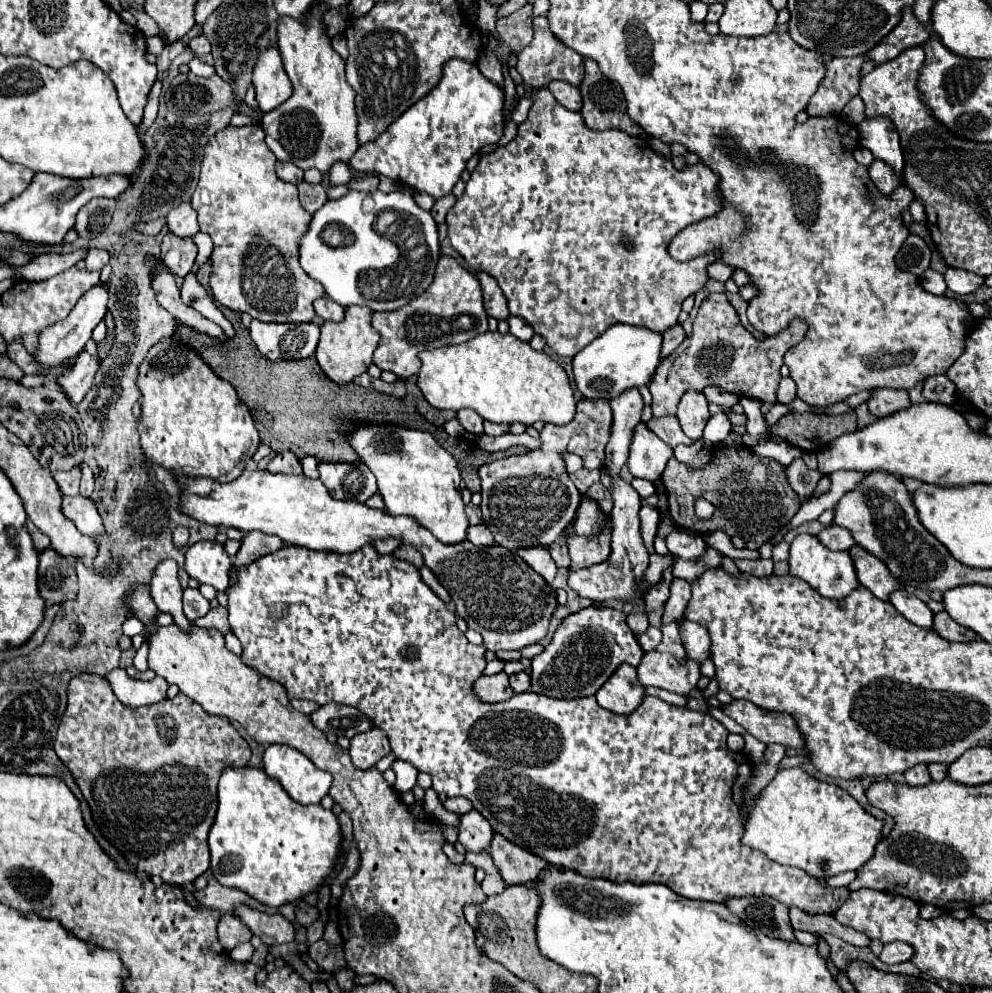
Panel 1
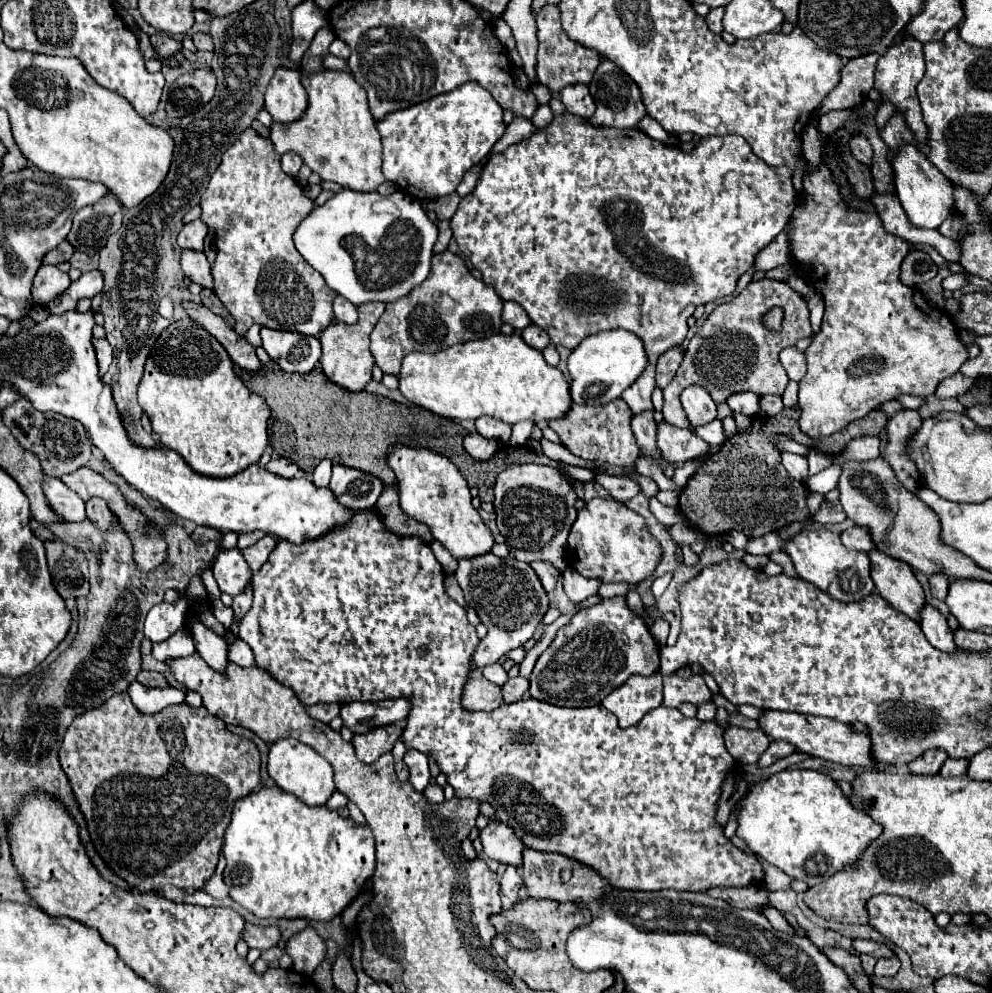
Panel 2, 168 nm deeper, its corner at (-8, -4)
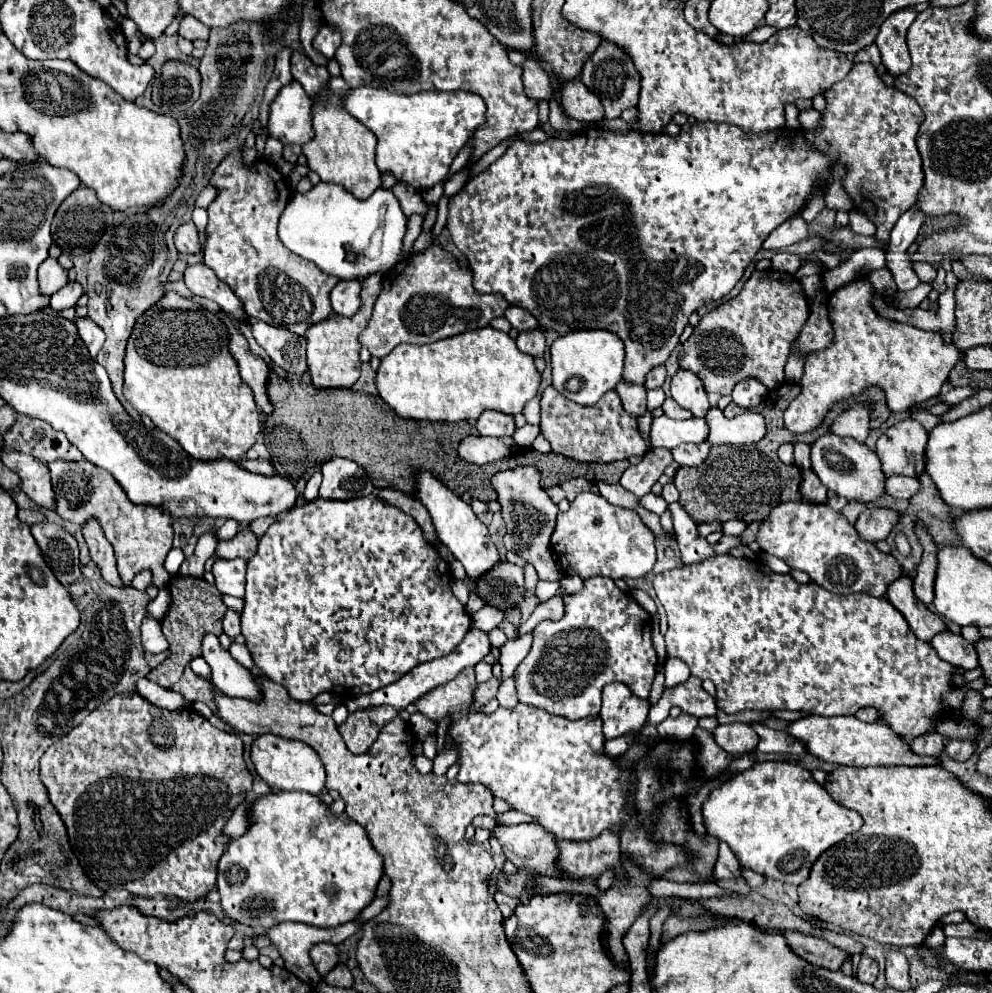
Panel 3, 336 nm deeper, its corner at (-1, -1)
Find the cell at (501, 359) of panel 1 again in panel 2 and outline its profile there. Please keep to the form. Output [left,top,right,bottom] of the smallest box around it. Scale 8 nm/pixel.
[398,333,572,425]

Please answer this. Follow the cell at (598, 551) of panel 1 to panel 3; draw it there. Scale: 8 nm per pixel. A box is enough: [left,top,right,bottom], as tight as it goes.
[551,492,655,578]

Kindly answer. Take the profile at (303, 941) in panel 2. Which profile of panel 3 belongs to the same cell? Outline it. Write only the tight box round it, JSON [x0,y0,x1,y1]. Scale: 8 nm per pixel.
[311,944,341,976]

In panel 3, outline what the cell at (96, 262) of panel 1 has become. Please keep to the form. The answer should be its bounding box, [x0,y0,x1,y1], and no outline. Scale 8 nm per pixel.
[51,282,83,310]

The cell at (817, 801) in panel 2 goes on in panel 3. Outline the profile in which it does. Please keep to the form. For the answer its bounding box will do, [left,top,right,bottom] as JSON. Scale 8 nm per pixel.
[701,762,863,886]

